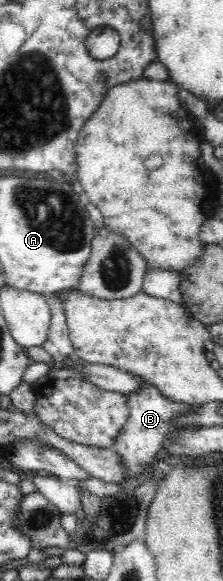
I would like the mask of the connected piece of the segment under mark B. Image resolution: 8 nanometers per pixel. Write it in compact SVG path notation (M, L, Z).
M144 384L144 388L136 394L130 394L128 398L128 407L130 407L130 416L125 426L119 432L118 437L114 438L113 450L122 461L124 467L124 482L128 480L140 480L148 477L146 465L151 465L158 457L158 450L162 444L162 438L176 431L171 423L183 413L196 411L199 406L188 406L184 403L176 403L167 400L152 384Z

